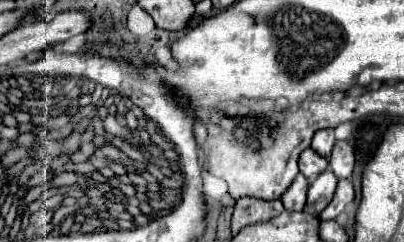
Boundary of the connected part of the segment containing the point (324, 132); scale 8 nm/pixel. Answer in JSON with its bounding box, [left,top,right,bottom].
[312,129,336,157]

